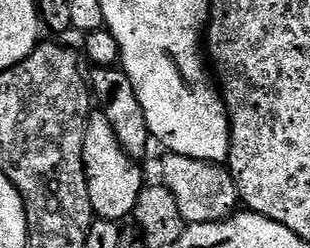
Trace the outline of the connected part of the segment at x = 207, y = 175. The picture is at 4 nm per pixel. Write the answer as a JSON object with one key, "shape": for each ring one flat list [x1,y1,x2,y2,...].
{"shape":[[166,152,161,161,163,184,175,195,175,203,179,206,179,214,186,226,199,223,215,223,226,221,239,209,237,182,224,164,203,159,191,159,187,155]]}

